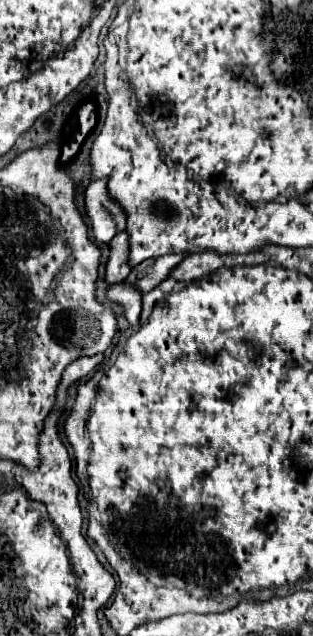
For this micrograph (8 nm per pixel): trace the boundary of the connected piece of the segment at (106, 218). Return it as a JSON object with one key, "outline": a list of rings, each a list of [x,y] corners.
{"outline":[[[90,183],[84,193],[84,207],[98,243],[108,243],[116,233],[124,231],[126,215],[120,205],[112,203],[104,193],[104,183]]]}

